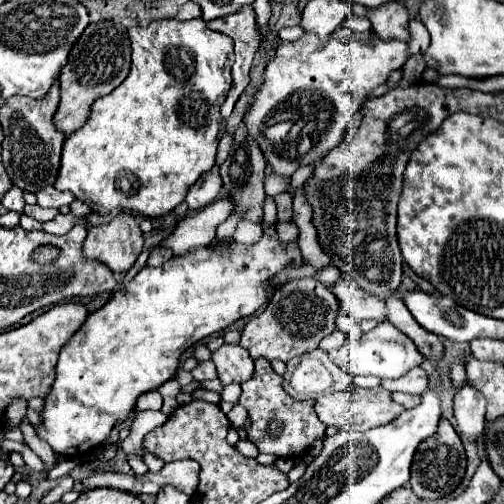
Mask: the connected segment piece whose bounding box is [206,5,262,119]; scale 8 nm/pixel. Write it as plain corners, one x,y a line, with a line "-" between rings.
244,5
244,9
240,9
240,13
232,13
228,17
208,21
206,25
208,25
208,29
228,35
234,41
234,49
236,49
236,63
232,67
234,81
232,81
232,89
222,105
222,117
228,119
234,109
234,103
238,101
238,97
250,83
250,67
252,67
254,55
260,47
262,35
256,25
254,9
250,9
250,5

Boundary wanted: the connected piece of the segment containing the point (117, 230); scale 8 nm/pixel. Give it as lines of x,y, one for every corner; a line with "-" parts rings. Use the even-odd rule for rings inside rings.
128,213
114,217
106,225
88,229
84,255
106,263
114,273
126,273
136,263
144,247
144,235
136,219

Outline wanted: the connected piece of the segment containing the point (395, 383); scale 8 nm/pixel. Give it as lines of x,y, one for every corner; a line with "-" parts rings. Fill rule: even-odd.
414,367
412,371
408,371
404,377
400,379
384,379
382,387
388,391
404,391
410,395
416,393
424,393
424,389
428,389
428,375
422,367

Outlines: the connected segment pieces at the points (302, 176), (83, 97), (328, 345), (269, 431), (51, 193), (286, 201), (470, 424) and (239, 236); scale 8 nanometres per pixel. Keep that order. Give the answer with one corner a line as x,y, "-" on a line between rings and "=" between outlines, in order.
314,161
312,165
302,165
300,169
296,169
296,173
292,175
292,187
288,189
288,193
294,193
294,191
296,191
296,187
298,187
298,185
302,185
302,183
304,183
312,173
314,173
316,163
318,163
318,161
=
112,21
90,23
68,57
66,67
60,75
60,107
54,115
54,123
62,133
74,133
80,129
90,115
90,107
98,97
112,93
130,71
130,39
128,31
122,25
114,25
=
336,329
332,335
328,335
326,339
322,339
320,347
326,349
326,351
330,351
330,349
336,349
336,347
344,345
344,341
346,341
346,335
344,335
340,329
=
256,359
256,371
250,381
242,385
240,405
248,409
248,415
252,419
248,433
248,439
256,443
260,453
272,453
276,457
300,457
304,455
316,439
324,437
326,425
318,419
314,411
314,401
294,401
284,389
282,389
282,377
274,373
268,359
=
44,187
44,189
40,189
40,191
36,193
36,197
38,197
40,207
54,207
54,209
58,209
58,207
62,207
62,205
70,205
70,203
76,199
72,193
68,193
68,191
58,191
58,189
54,189
54,187
=
283,192
275,197
274,202
277,206
278,222
286,222
292,219
292,200
292,196
287,192
=
464,385
454,397
454,417
458,421
460,431
470,439
478,441
478,435
484,429
484,415
486,415
486,401
472,389
472,385
=
240,221
234,231
234,241
244,243
244,245
252,245
260,237
262,237
262,227
260,223
252,223
252,221

